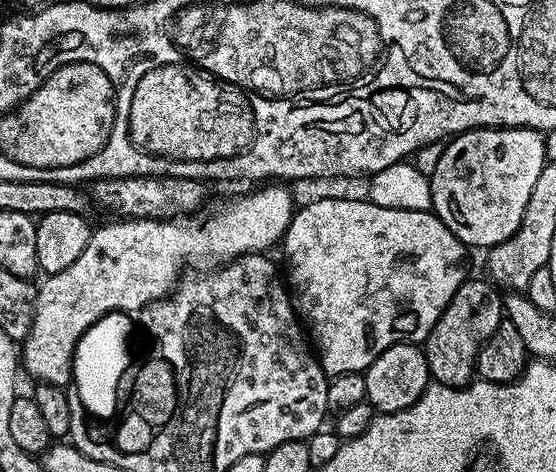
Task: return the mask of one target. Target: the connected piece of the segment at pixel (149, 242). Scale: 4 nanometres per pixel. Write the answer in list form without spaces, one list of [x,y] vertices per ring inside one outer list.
[[[262,184],[254,190],[251,194],[242,194],[239,198],[234,198],[231,202],[222,202],[215,208],[211,214],[206,215],[204,218],[199,216],[188,216],[183,220],[159,220],[156,218],[132,218],[129,220],[110,220],[107,226],[102,226],[91,233],[88,240],[88,248],[84,248],[84,252],[80,252],[80,257],[67,268],[64,272],[56,272],[49,275],[45,279],[46,283],[43,286],[37,287],[34,296],[34,319],[30,325],[28,336],[21,339],[20,342],[20,366],[23,371],[26,370],[35,379],[33,380],[38,384],[45,384],[47,386],[60,386],[63,388],[71,385],[74,377],[74,349],[80,340],[80,336],[84,336],[84,332],[88,332],[88,328],[92,328],[92,324],[96,324],[96,320],[100,320],[105,314],[117,314],[119,312],[140,312],[145,306],[149,306],[151,302],[158,302],[161,298],[166,297],[175,289],[176,283],[179,281],[182,269],[185,268],[189,262],[214,262],[210,264],[225,264],[233,262],[234,259],[242,257],[244,254],[261,254],[269,251],[269,246],[274,246],[283,241],[286,237],[286,229],[290,223],[291,218],[294,216],[296,209],[296,201],[290,195],[290,190],[286,184]]]

